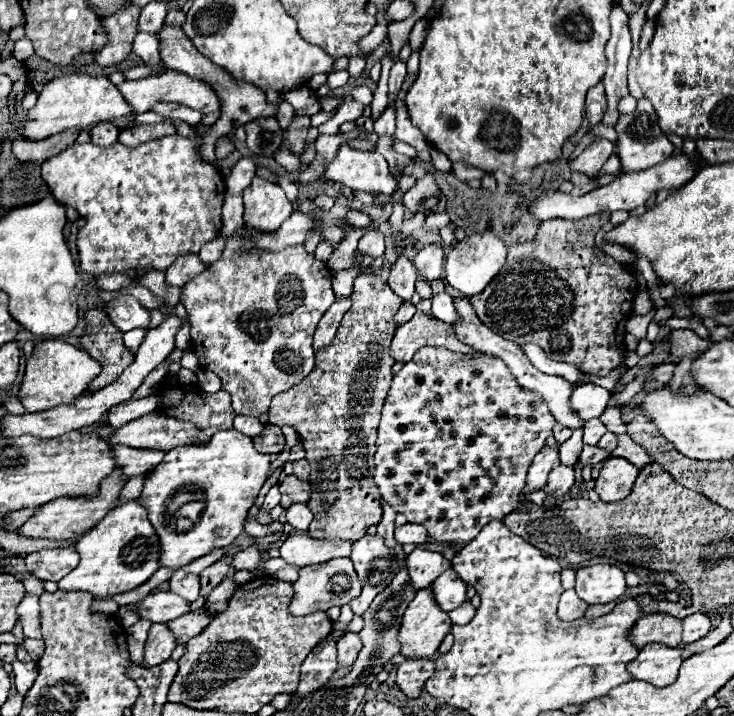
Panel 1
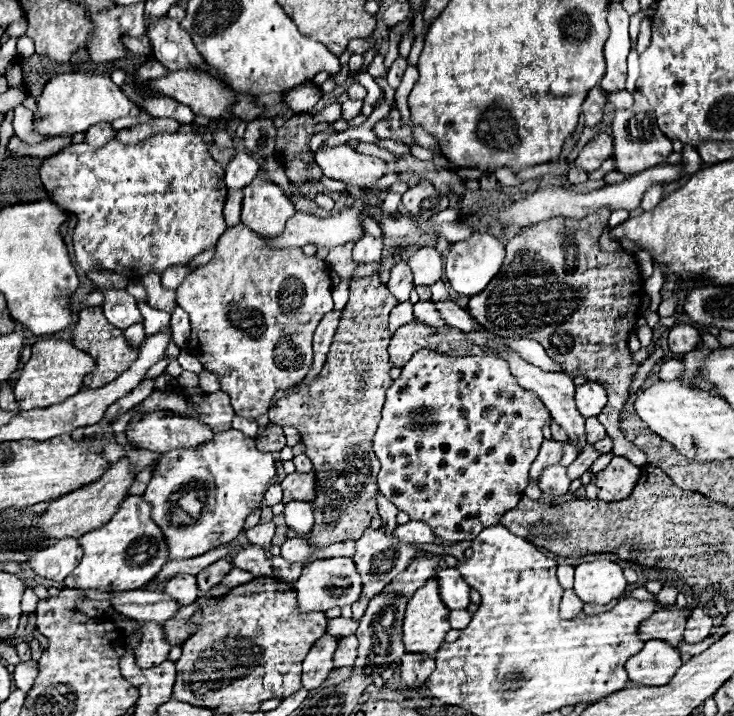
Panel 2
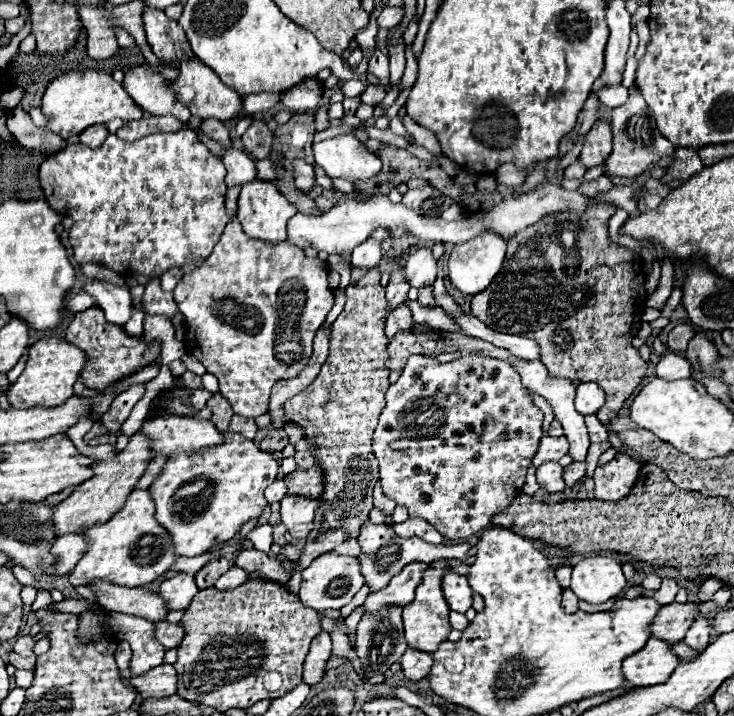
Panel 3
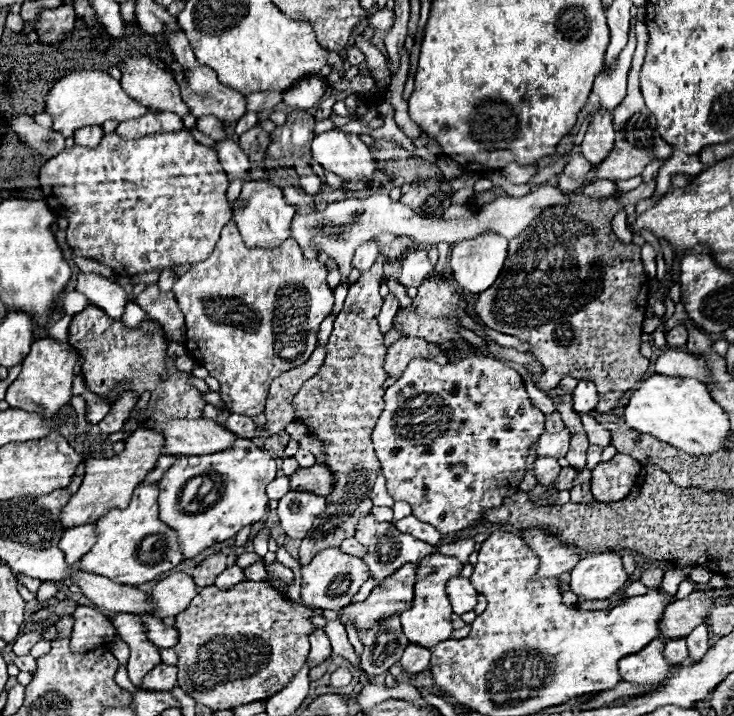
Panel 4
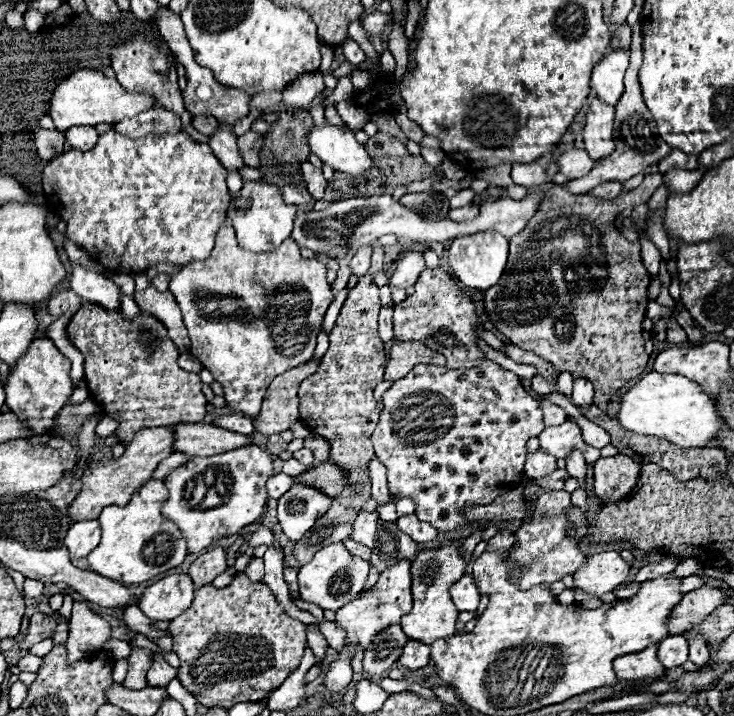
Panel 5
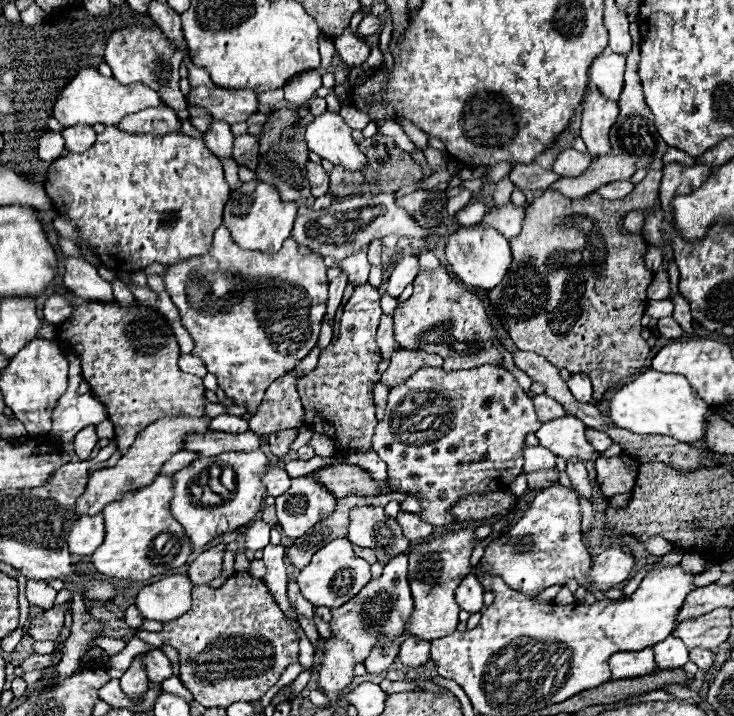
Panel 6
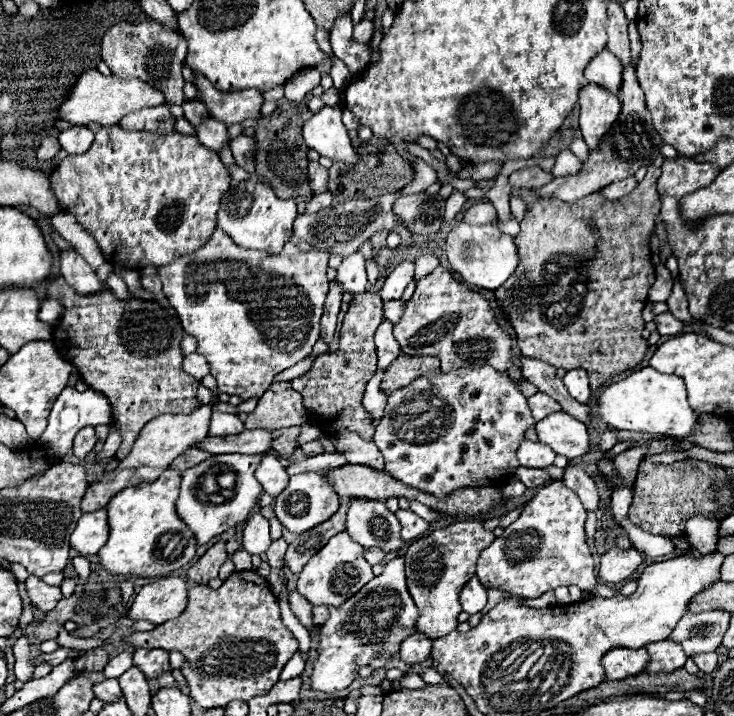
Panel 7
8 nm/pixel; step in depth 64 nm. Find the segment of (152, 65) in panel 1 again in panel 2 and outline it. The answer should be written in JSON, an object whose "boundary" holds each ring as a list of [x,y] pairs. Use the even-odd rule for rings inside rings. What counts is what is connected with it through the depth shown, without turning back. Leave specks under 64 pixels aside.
{"boundary":[[[122,38],[122,42],[126,44],[126,48],[138,56],[152,56],[154,54],[154,48],[150,44],[148,38]]]}

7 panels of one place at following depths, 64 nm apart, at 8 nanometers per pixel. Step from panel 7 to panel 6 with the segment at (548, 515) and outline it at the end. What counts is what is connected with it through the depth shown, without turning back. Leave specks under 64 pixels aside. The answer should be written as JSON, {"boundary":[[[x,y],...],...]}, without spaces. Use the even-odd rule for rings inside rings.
{"boundary":[[[560,484],[542,490],[520,522],[506,532],[504,542],[506,544],[490,542],[482,556],[482,564],[486,562],[484,570],[500,576],[512,590],[536,594],[554,584],[562,586],[568,578],[576,578],[580,586],[588,586],[586,574],[590,572],[592,556],[582,542],[580,506],[574,490]]]}

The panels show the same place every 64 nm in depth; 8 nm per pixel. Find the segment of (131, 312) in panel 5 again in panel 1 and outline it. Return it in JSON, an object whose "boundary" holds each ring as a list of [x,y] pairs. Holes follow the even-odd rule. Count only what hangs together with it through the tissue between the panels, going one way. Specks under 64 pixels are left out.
{"boundary":[[[130,330],[124,334],[124,344],[126,348],[134,354],[134,350],[138,350],[138,346],[142,344],[142,338],[146,336],[146,330]]]}

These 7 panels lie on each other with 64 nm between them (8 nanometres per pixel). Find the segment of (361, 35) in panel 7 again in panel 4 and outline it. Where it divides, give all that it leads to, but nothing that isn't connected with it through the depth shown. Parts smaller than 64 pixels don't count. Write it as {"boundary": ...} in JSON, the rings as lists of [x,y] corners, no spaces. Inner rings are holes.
{"boundary":[[[384,8],[384,10],[378,10],[378,12],[374,12],[374,14],[372,14],[368,20],[370,20],[370,24],[372,24],[376,30],[388,32],[388,30],[390,30],[390,26],[394,26],[394,18],[396,18],[394,10],[388,10],[388,8]]]}

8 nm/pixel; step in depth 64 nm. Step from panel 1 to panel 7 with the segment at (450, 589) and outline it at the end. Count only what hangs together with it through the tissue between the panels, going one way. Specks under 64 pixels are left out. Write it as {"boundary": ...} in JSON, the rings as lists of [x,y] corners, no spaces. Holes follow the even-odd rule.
{"boundary":[[[470,578],[470,582],[466,582],[466,588],[460,590],[460,604],[462,610],[472,614],[478,614],[484,606],[486,606],[486,588],[482,586],[482,582],[478,582],[478,578]]]}

